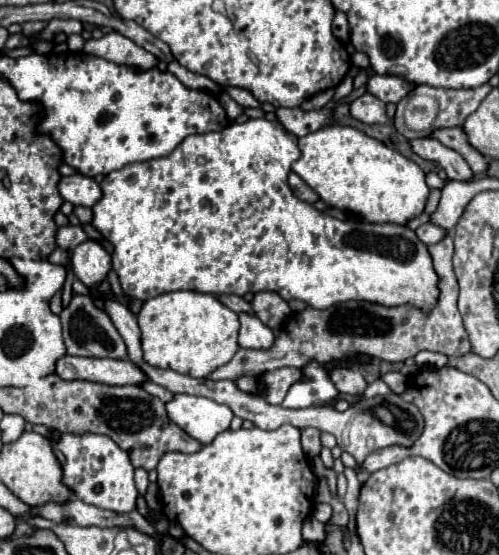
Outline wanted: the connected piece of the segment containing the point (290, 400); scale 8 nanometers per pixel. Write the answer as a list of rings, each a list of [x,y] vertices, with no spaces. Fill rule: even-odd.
[[[309,361],[305,367],[301,367],[301,379],[289,387],[283,399],[283,407],[287,409],[325,407],[333,405],[337,397],[339,391],[331,381],[329,371],[321,363]]]

